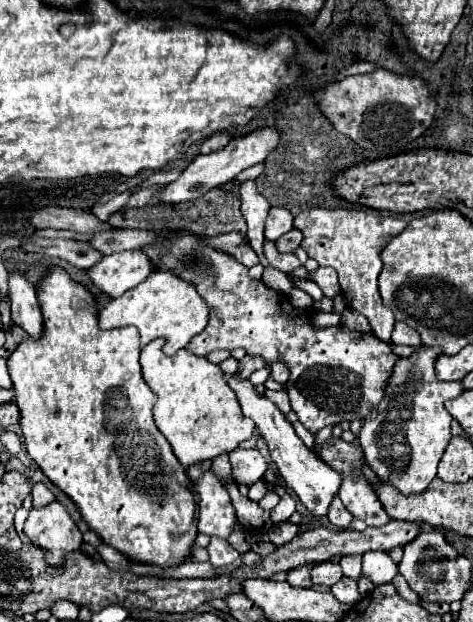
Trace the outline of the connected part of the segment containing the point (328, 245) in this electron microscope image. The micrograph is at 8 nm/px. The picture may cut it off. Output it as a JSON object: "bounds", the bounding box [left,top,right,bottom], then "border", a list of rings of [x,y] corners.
{"bounds":[294,207,406,343],"border":[[[312,207],[294,217],[294,227],[302,231],[304,239],[300,247],[308,253],[310,259],[318,261],[318,265],[328,265],[338,271],[342,295],[350,309],[364,315],[372,331],[384,343],[390,343],[390,335],[394,331],[394,313],[382,305],[382,297],[378,293],[378,275],[382,271],[380,253],[386,243],[400,235],[406,227],[402,219],[390,217],[382,211],[374,209],[326,209],[326,207]]]}

